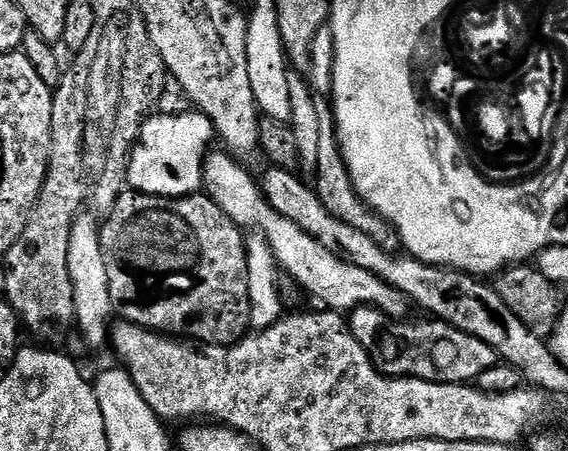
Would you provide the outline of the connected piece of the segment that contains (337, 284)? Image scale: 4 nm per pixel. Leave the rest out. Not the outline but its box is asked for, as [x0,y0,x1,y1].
[203,153,409,319]

